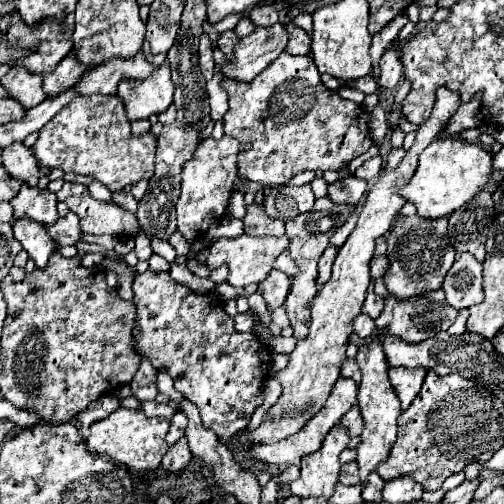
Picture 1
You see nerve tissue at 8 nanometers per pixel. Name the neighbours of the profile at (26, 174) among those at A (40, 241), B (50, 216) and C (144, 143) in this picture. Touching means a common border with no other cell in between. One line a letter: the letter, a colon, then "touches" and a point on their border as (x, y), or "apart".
A: apart
B: touches (28, 185)
C: touches (34, 158)

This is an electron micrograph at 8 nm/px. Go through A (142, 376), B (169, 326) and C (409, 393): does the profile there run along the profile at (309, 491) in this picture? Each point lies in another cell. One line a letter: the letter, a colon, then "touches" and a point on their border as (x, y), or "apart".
A: apart
B: apart
C: apart

